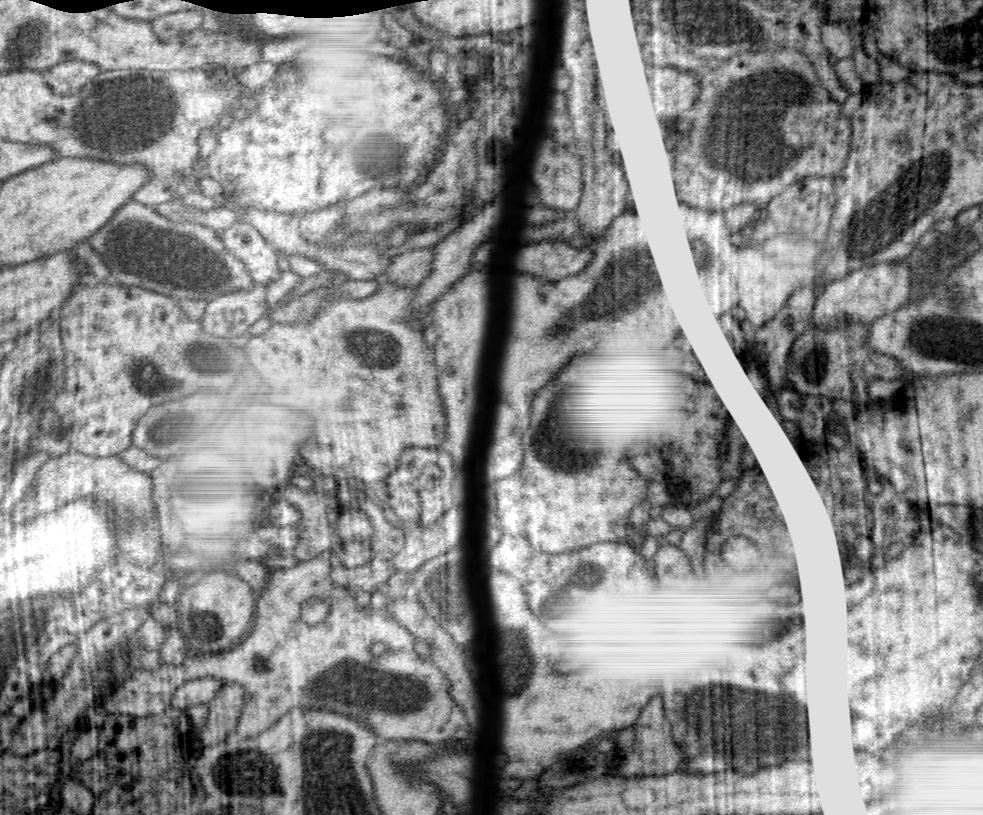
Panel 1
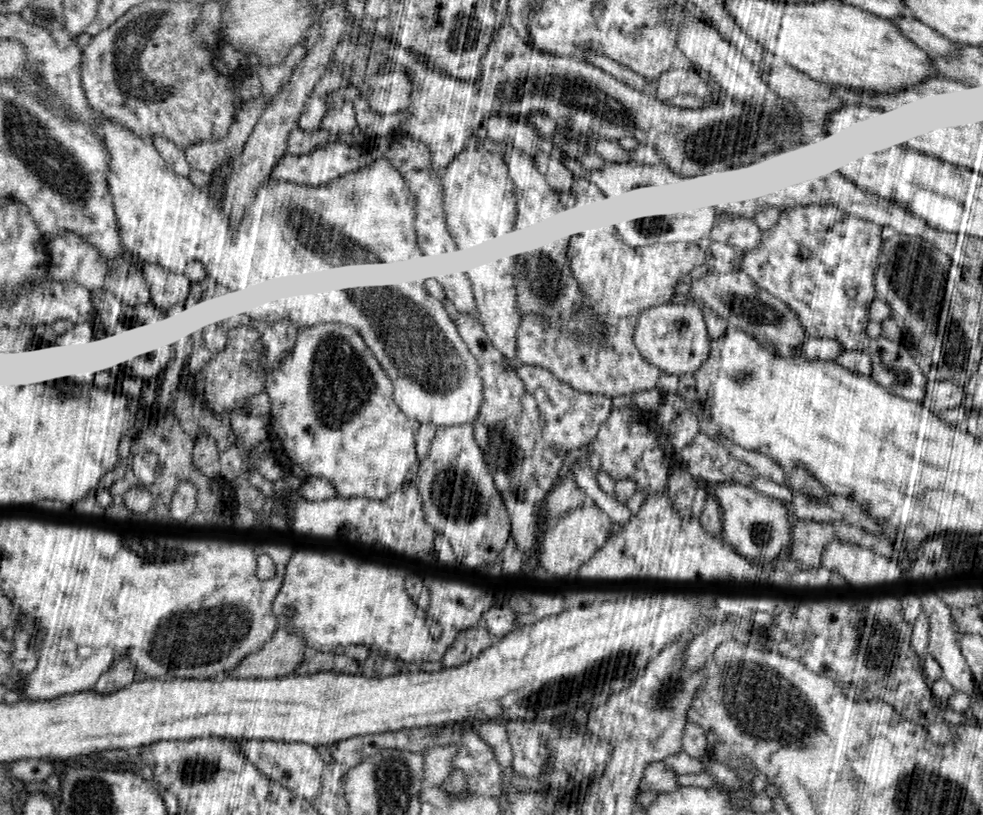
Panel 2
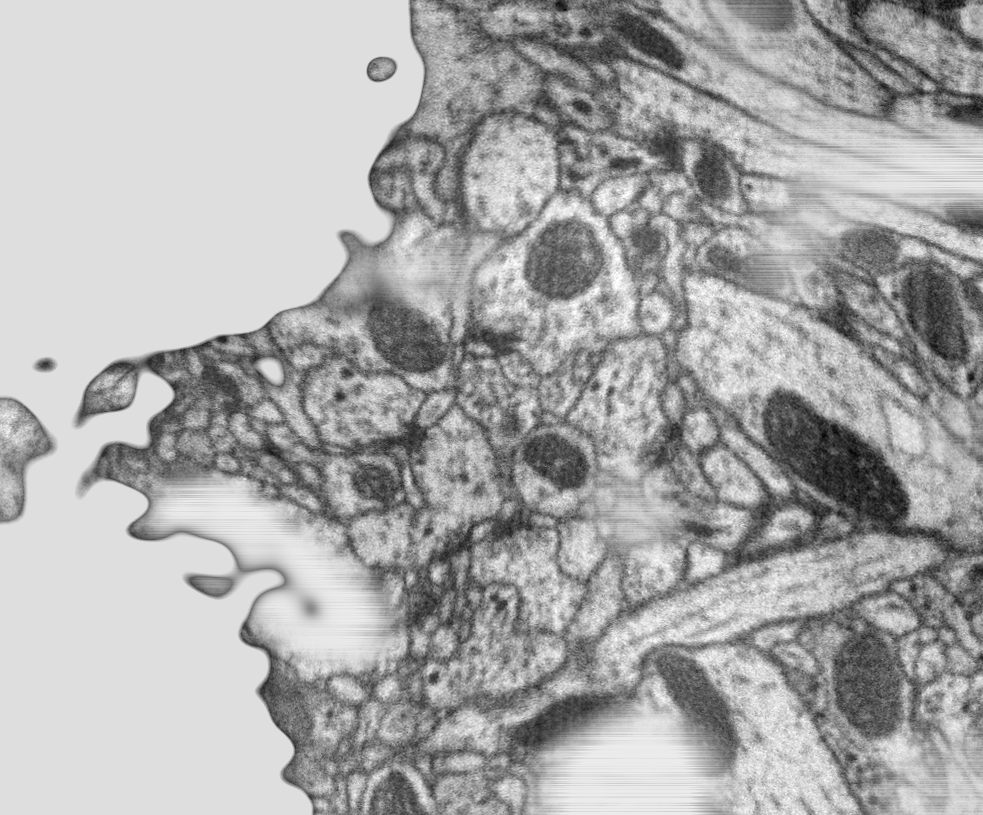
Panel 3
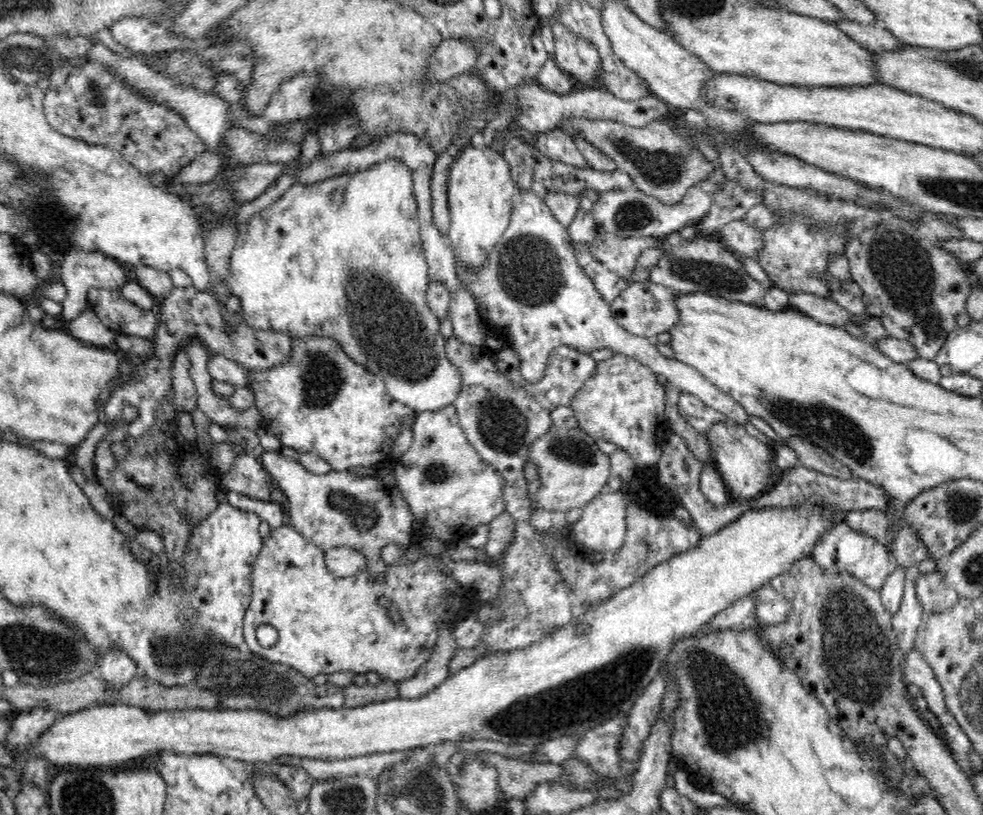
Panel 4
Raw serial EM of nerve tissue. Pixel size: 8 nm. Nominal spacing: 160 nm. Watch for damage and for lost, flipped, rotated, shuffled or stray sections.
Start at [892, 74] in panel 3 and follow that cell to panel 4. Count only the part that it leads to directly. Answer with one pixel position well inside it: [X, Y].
[872, 38]

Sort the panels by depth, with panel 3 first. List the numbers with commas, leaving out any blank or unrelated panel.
3, 4, 2, 1

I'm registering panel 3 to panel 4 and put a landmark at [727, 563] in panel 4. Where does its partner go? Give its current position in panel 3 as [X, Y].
[727, 605]

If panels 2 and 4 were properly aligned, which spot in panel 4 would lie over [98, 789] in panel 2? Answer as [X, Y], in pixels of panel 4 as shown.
[96, 805]

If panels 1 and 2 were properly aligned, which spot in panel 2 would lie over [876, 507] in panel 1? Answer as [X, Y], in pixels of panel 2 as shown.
[105, 505]

